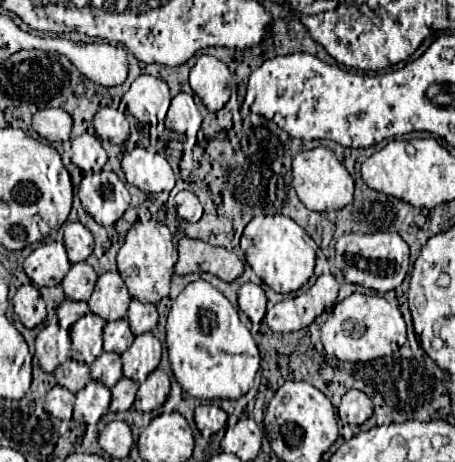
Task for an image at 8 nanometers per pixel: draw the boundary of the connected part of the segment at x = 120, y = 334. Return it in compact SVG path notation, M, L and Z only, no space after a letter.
M115 320L115 322L107 322L105 324L105 334L103 334L103 350L105 352L119 352L123 354L131 342L133 342L133 332L129 328L129 322L123 320Z

